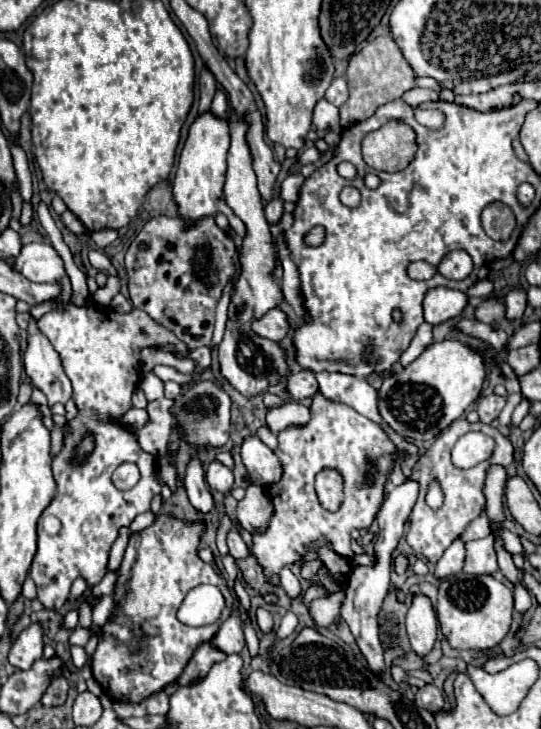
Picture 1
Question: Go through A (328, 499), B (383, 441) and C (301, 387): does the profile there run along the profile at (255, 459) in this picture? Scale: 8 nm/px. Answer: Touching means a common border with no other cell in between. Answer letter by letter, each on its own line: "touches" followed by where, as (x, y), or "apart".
A: apart
B: touches (281, 468)
C: apart

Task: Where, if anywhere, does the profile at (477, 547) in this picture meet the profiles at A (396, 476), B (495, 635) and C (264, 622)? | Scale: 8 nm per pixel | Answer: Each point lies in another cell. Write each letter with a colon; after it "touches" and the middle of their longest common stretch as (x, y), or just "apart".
A: apart
B: touches (476, 575)
C: apart

